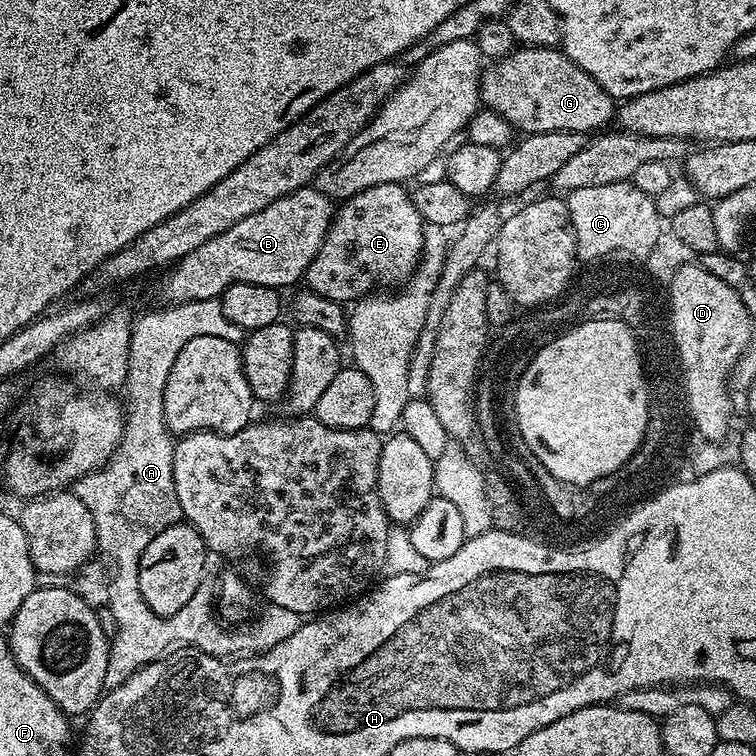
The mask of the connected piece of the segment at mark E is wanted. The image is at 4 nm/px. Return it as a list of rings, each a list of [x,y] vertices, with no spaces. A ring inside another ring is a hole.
[[[404,184],[370,186],[335,209],[330,230],[304,272],[307,291],[355,302],[381,286],[403,285],[411,277],[420,262],[426,225],[406,189]]]

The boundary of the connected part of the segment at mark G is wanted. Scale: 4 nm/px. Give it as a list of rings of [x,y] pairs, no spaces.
[[[520,46],[506,58],[489,63],[480,77],[480,103],[483,107],[497,112],[502,118],[506,118],[506,122],[510,122],[513,129],[524,134],[529,132],[592,134],[603,129],[605,127],[603,124],[607,120],[611,121],[614,116],[612,96],[606,94],[606,90],[602,90],[602,86],[598,86],[598,82],[594,82],[594,78],[586,74],[586,70],[570,62],[570,58],[565,56],[559,47],[525,48]]]

